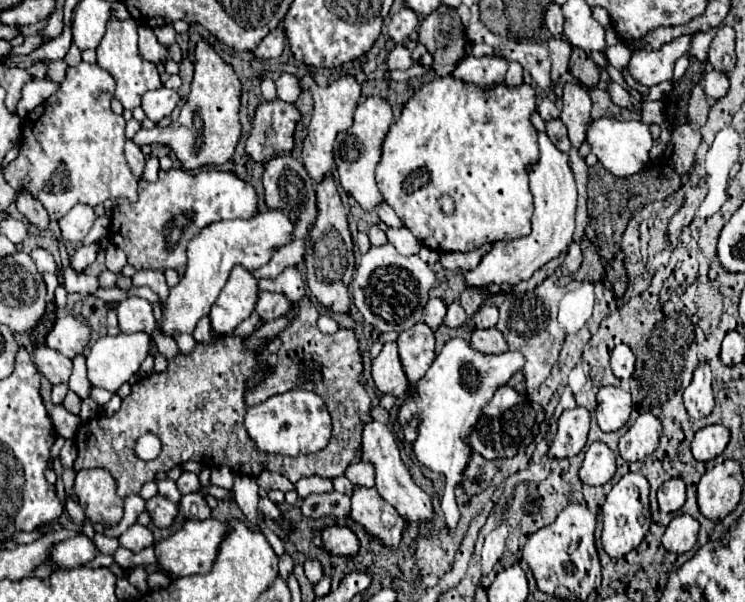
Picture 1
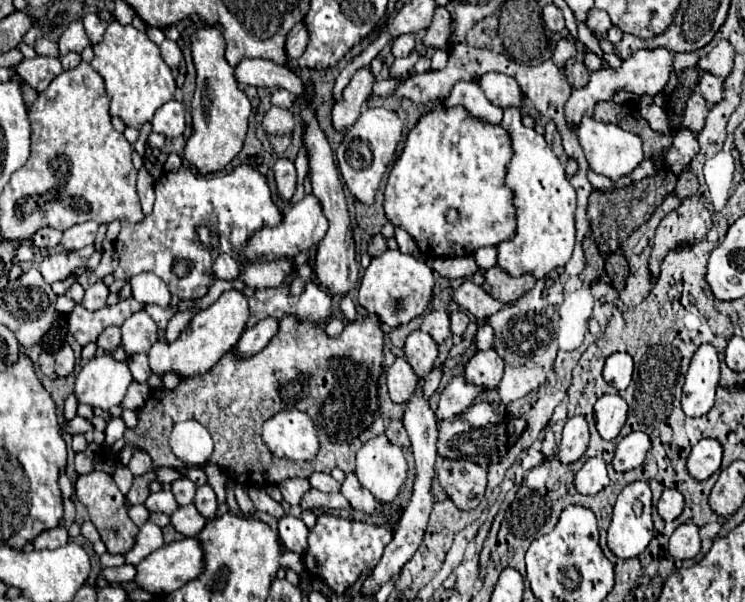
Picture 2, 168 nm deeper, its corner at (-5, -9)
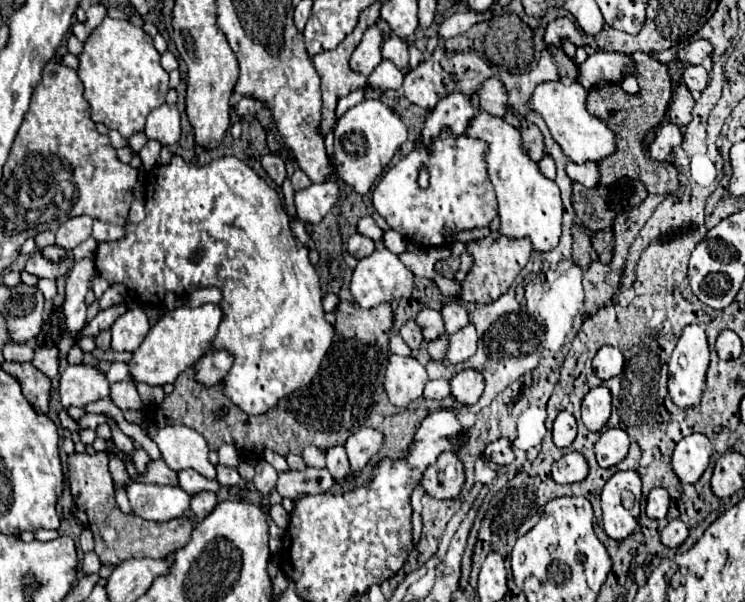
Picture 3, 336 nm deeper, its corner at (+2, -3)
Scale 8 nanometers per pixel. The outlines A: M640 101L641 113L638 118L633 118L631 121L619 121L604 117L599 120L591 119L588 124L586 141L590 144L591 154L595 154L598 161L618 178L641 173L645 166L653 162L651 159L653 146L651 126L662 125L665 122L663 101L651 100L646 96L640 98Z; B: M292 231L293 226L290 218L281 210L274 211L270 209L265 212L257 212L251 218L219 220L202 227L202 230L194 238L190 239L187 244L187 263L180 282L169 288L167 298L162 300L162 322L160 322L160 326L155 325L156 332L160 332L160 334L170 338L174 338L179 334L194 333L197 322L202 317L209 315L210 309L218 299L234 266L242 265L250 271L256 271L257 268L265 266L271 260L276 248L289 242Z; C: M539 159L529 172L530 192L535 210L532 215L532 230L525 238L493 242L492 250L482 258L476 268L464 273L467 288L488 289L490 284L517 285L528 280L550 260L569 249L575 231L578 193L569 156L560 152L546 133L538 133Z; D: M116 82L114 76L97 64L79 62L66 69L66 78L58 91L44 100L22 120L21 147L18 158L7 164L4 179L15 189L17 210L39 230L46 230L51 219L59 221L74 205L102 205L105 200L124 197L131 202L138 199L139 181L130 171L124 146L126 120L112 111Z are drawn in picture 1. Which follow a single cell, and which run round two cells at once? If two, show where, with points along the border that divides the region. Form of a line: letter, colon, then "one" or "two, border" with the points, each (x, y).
A: one
B: one
C: one
D: two, border (16, 192), (22, 188), (28, 190), (46, 207), (47, 214), (51, 218)

